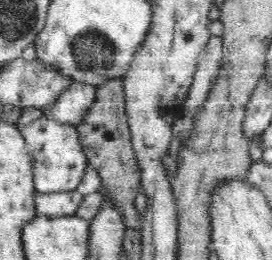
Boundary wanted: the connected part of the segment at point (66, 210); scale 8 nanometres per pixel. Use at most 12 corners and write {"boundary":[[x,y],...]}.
{"boundary":[[76,189],[35,191],[36,216],[70,217],[84,195]]}

